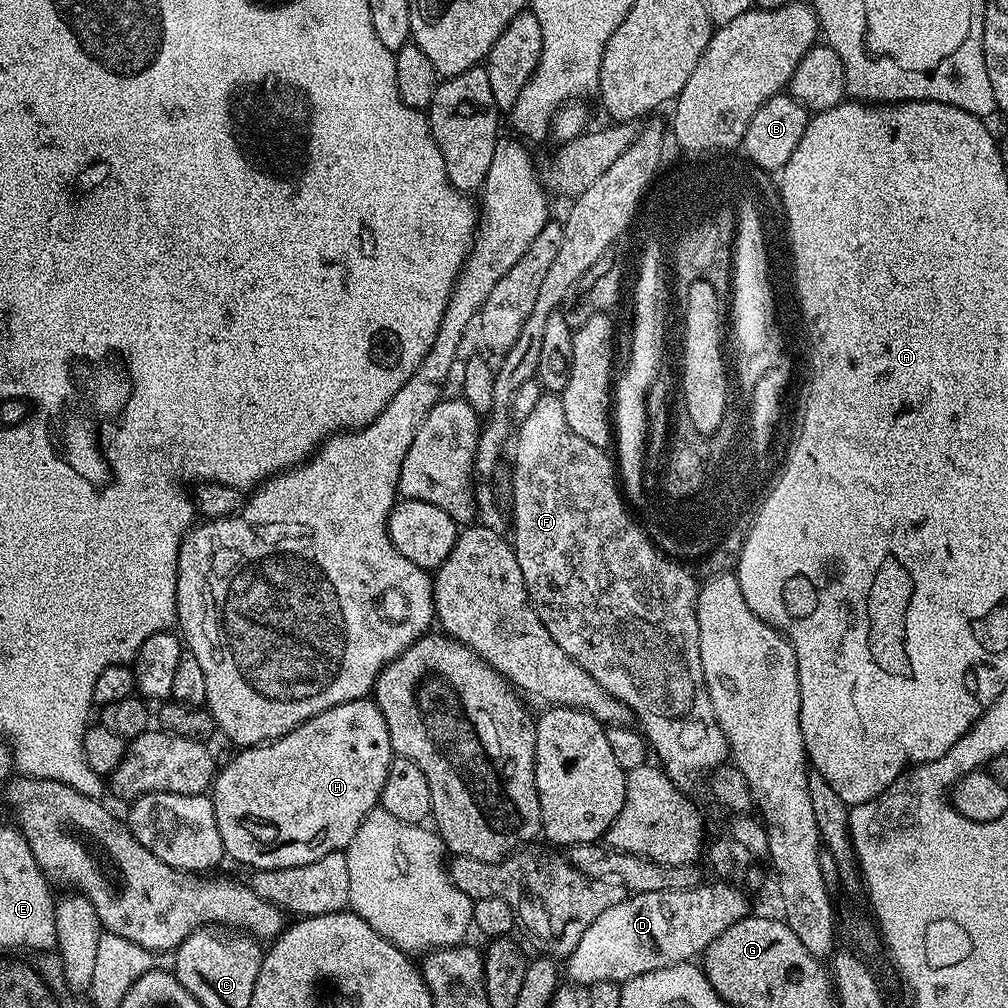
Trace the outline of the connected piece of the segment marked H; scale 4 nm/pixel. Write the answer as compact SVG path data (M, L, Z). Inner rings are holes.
M365 698L351 700L345 704L334 706L306 723L300 724L292 732L266 744L257 744L251 748L237 751L232 759L217 771L210 789L214 818L218 822L218 834L222 834L222 846L229 857L232 856L240 864L245 864L248 870L265 868L278 870L290 866L306 866L310 862L318 862L318 858L326 858L326 854L347 849L349 842L354 838L358 826L380 803L382 786L386 782L386 774L390 770L394 753L390 742L390 730L386 730L386 718L382 718L382 710L375 699Z

